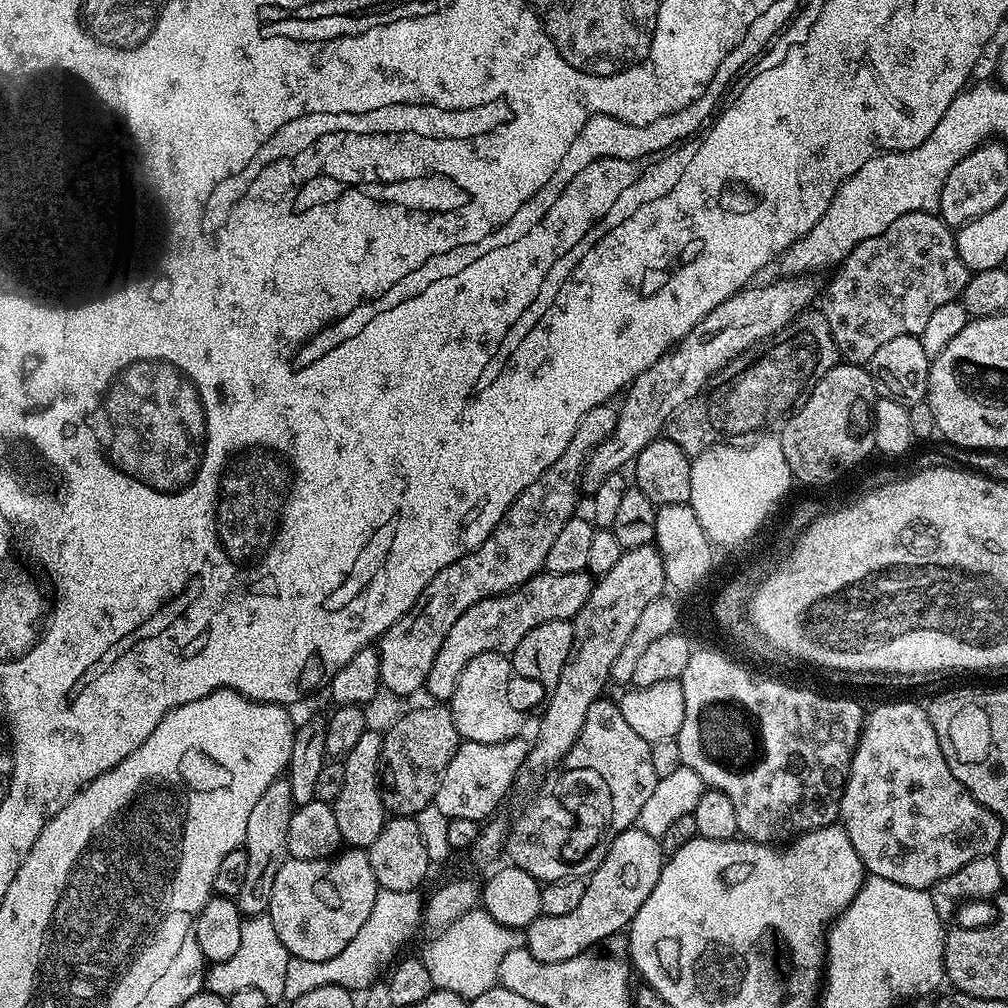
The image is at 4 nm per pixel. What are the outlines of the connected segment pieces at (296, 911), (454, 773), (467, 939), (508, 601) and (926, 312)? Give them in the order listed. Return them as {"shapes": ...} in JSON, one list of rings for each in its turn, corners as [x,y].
{"shapes":[[[[344,850],[326,860],[288,858],[274,878],[266,914],[274,922],[274,930],[278,930],[278,938],[282,938],[282,946],[286,946],[289,957],[297,956],[309,959],[310,962],[322,962],[334,958],[361,929],[366,918],[370,917],[377,889],[367,851]]],[[[524,738],[493,744],[463,741],[440,776],[434,808],[444,818],[470,818],[480,822],[491,817],[499,809],[496,807],[503,802],[504,795],[511,790],[512,784],[514,788],[517,783],[524,767],[524,759],[528,757],[529,747],[529,741],[524,741]]],[[[457,920],[460,924],[454,922],[435,935],[420,957],[430,972],[435,989],[458,993],[467,1000],[473,1000],[497,985],[504,956],[514,948],[523,947],[526,938],[519,929],[508,928],[500,923],[496,928],[464,928],[464,920]]],[[[547,570],[527,580],[516,591],[502,596],[488,596],[482,602],[470,606],[450,626],[450,634],[446,634],[446,642],[438,650],[434,658],[434,666],[430,666],[426,692],[433,696],[433,701],[451,701],[458,678],[470,661],[478,658],[478,654],[487,652],[502,652],[511,654],[534,630],[534,626],[542,626],[542,622],[554,622],[555,620],[572,620],[586,606],[594,587],[594,580],[587,571],[574,574],[554,574]]],[[[911,212],[910,214],[904,214],[902,218],[898,218],[894,222],[890,222],[890,226],[886,230],[882,230],[882,234],[874,234],[874,238],[866,238],[866,242],[854,246],[852,253],[845,260],[841,260],[833,272],[836,273],[833,274],[832,281],[825,288],[823,285],[822,288],[822,300],[824,296],[822,311],[826,322],[830,326],[830,334],[834,338],[836,349],[840,352],[841,357],[849,364],[859,364],[861,366],[867,365],[868,361],[872,359],[874,350],[886,346],[886,342],[891,342],[892,339],[899,336],[919,336],[922,330],[926,330],[926,322],[930,318],[930,314],[934,314],[934,310],[938,310],[938,306],[951,304],[959,297],[960,293],[964,291],[970,275],[970,269],[964,265],[956,249],[956,237],[953,229],[945,224],[939,215],[930,212]]]]}

